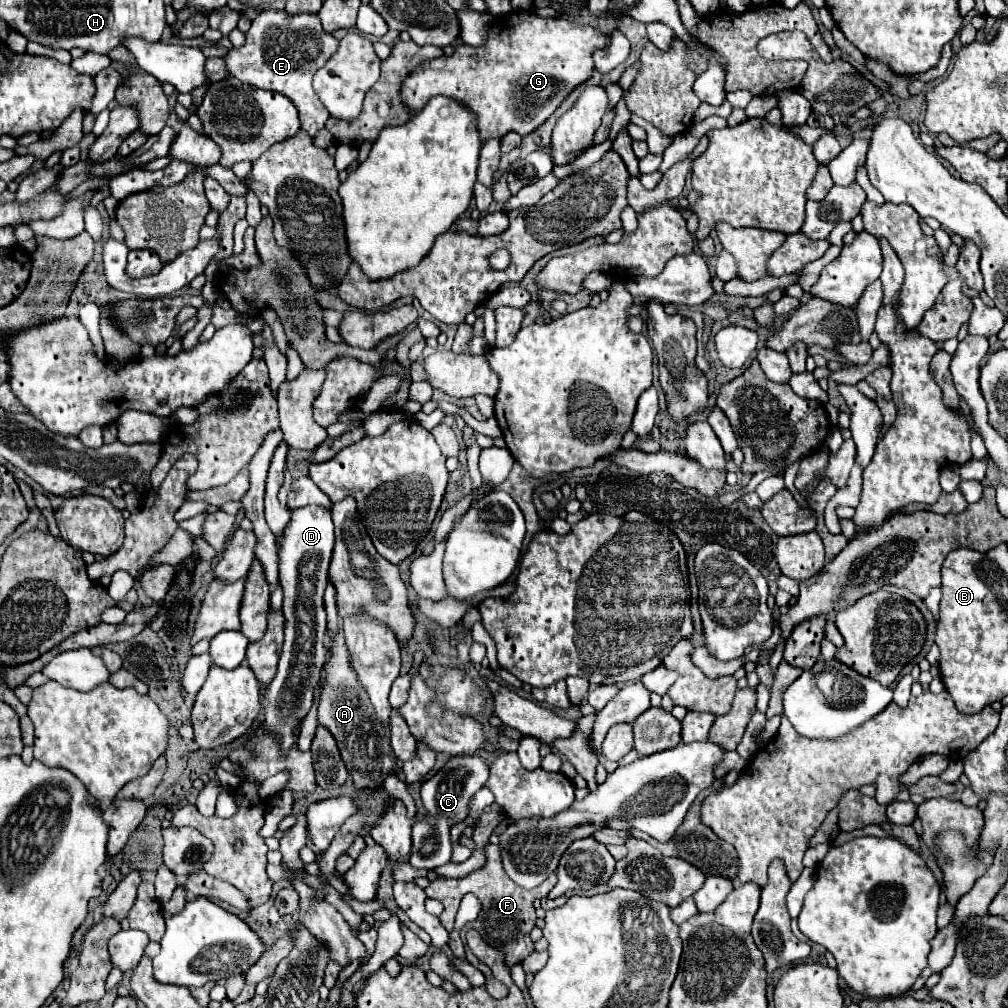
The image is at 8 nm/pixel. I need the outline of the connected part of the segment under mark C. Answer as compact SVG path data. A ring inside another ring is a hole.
M459 755L459 757L451 757L431 779L421 783L421 801L427 809L427 815L423 821L415 823L413 831L411 831L413 849L411 849L409 863L413 867L433 869L433 867L449 863L449 859L451 859L449 831L453 825L461 823L469 815L469 801L485 785L487 779L489 779L489 765L479 755ZM431 833L437 835L437 843L435 843L435 849L431 851L431 855L425 857L425 855L421 855L421 847L423 847L425 837Z

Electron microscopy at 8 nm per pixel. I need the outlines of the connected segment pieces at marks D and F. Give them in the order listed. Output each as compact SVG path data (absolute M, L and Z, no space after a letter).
M309 505L293 511L279 551L279 583L283 587L283 613L287 619L285 643L277 675L267 689L269 703L263 713L263 725L281 735L283 751L295 743L293 729L313 705L315 687L325 663L327 649L323 647L323 639L327 631L327 615L323 607L323 591L327 585L327 567L331 561L333 543L335 535L329 509L321 505Z
M485 845L483 851L485 851L487 861L485 861L485 865L483 865L481 869L477 869L477 871L465 875L465 877L459 877L459 879L437 877L435 881L429 883L429 887L425 889L425 893L427 893L427 897L433 897L433 899L437 899L437 901L443 903L445 909L443 909L443 913L439 915L439 921L441 921L441 925L443 925L447 931L453 929L455 913L457 913L457 909L459 909L461 897L467 895L467 893L473 893L475 897L481 897L481 913L479 913L479 917L477 917L473 923L465 925L463 933L465 933L467 929L477 929L477 931L481 933L481 937L483 937L489 945L493 945L493 947L497 947L497 949L501 949L501 951L505 953L505 963L507 963L509 967L513 967L515 963L521 963L527 955L531 955L531 953L535 951L533 941L531 941L531 937L529 937L531 929L535 927L535 919L537 919L537 917L535 917L533 901L539 899L539 897L543 897L543 895L547 895L547 893L555 887L557 875L551 873L551 875L545 879L543 885L539 885L539 887L527 891L527 889L519 887L517 883L513 883L513 881L509 879L509 875L505 873L505 869L503 869L503 865L501 865L501 851L499 851L497 845Z

